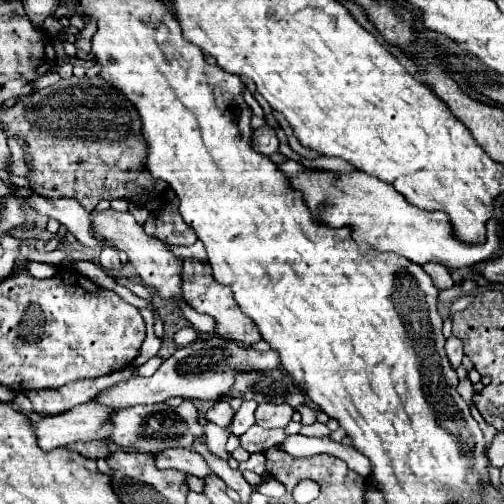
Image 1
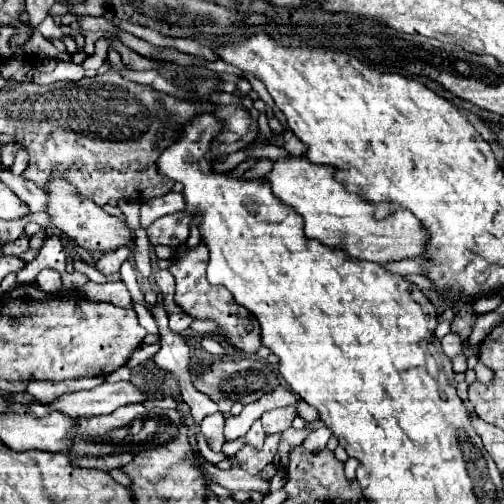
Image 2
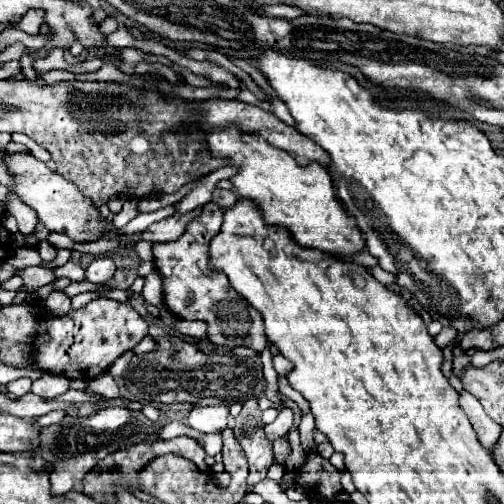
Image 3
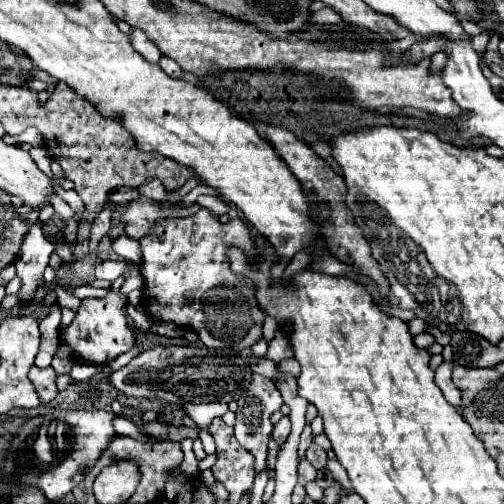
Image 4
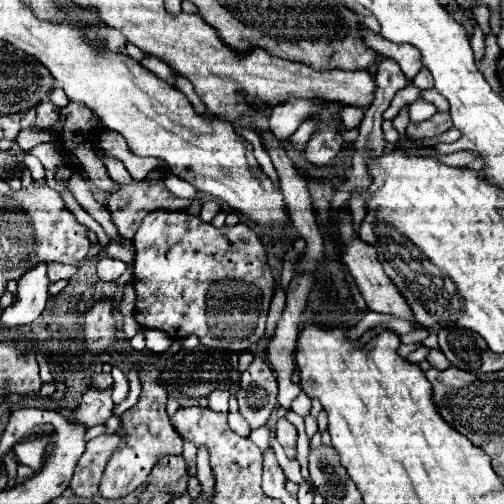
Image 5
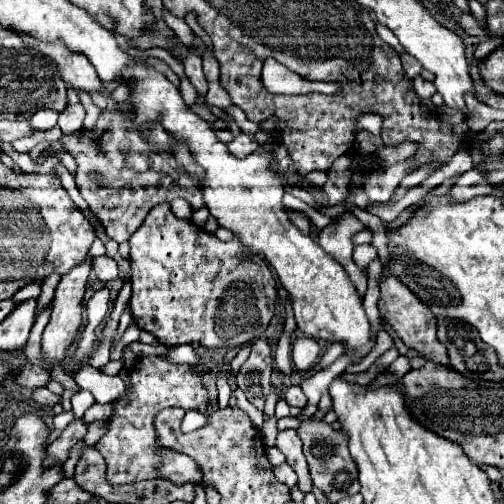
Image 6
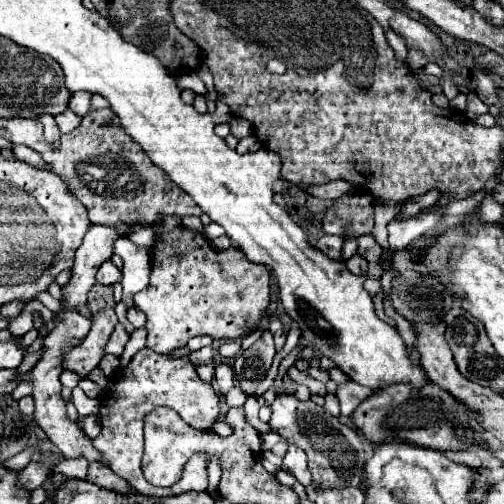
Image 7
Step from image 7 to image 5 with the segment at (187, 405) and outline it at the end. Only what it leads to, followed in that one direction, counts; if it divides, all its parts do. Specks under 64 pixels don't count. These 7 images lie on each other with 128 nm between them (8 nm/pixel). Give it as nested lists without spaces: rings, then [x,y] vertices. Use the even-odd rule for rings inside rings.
[[[146,368],[140,374],[140,382],[142,394],[138,398],[138,404],[122,414],[120,434],[124,434],[128,440],[108,460],[102,482],[98,486],[98,494],[106,500],[118,500],[132,494],[146,480],[160,456],[181,455],[183,452],[184,441],[170,424],[166,412],[166,390],[156,380],[156,368]]]

